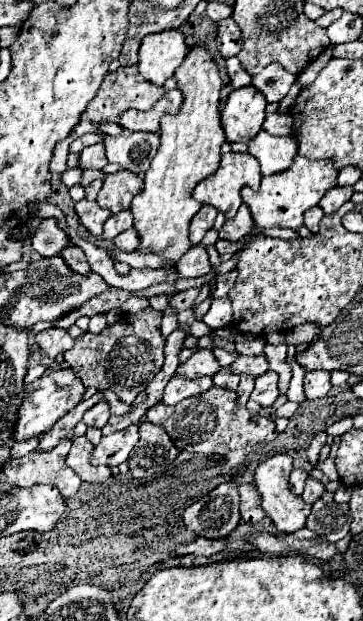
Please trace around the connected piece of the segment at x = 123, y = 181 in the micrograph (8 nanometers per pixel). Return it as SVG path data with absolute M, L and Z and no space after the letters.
M117 171L113 175L103 177L103 189L97 197L97 203L111 213L119 213L123 209L129 209L133 197L143 189L143 181L139 175L131 171Z

